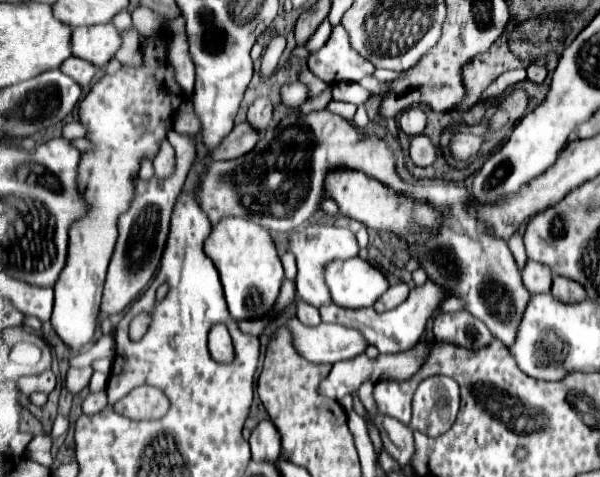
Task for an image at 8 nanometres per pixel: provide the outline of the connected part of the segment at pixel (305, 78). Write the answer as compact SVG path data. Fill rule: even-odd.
M305 70L305 72L301 72L301 78L299 78L301 82L305 82L307 86L309 86L309 96L315 96L315 94L319 94L321 90L325 90L325 88L329 88L329 84L325 84L323 80L319 80L319 78L315 78L309 70Z

